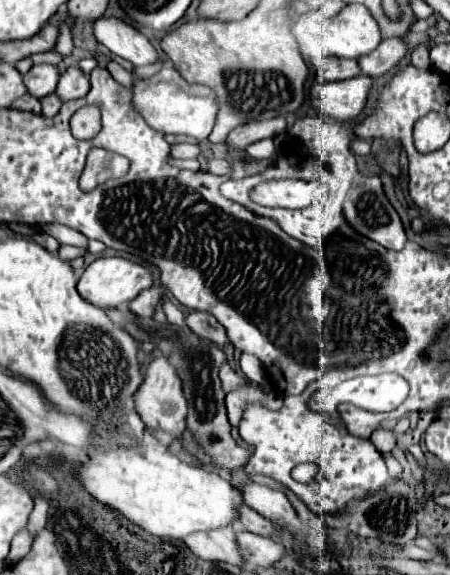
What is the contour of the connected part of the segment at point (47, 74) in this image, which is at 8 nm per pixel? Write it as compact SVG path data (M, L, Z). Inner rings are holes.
M49 63L33 65L29 73L25 75L25 85L27 85L29 95L43 99L45 95L55 91L59 77L61 77L61 71L57 65L49 65Z

